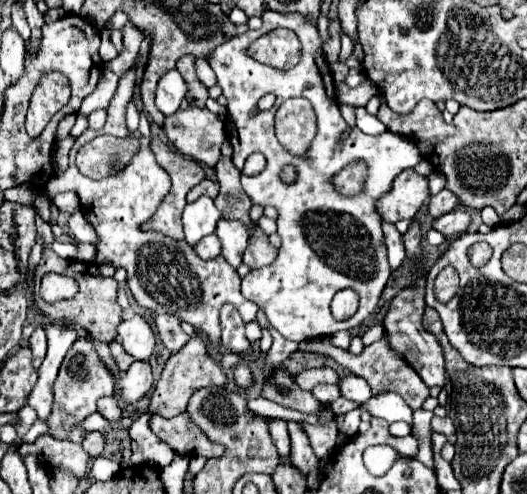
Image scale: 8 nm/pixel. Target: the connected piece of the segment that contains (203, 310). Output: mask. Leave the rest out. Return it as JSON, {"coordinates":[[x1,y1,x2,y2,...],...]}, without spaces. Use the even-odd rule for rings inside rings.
{"coordinates":[[138,60,128,72,120,76,118,88,108,106,106,124,100,130,86,130,76,140,74,148,70,150,70,168,56,180,56,184,48,184,46,196,50,198,56,192,62,192,62,186,66,186,66,190,74,190,80,196,84,216,90,220,90,224,96,230,98,240,94,242,96,246,94,264,98,266,110,264,114,268,124,268,128,272,128,288,134,300,142,308,150,310,152,314,170,312,180,320,190,322,202,334,206,334,210,344,218,344,220,342,218,312,226,302,234,304,245,323,256,318,259,307,254,302,246,300,241,294,241,278,236,268,230,266,224,256,218,256,214,260,202,260,188,242,176,242,160,232,142,228,142,224,146,224,154,216,156,208,168,194,170,176,154,162,154,154,150,150,150,138,144,138,140,132,130,132,126,128,126,104,134,96,136,68,138,68],[100,134,112,134,118,138,136,136,140,138,142,148,123,171,110,174,104,180,90,180,82,176,80,170,74,166,74,156,82,144,90,142,90,138]]}

